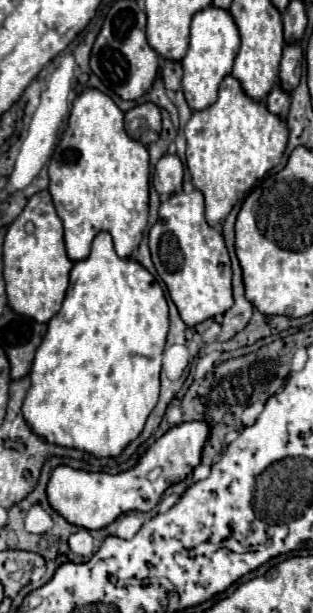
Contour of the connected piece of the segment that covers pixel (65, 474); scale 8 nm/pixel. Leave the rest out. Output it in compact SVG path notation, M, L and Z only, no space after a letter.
M182 422L178 426L172 426L140 456L136 466L120 474L84 472L60 464L52 470L50 480L46 484L48 504L66 522L86 530L100 530L112 524L118 516L132 510L150 512L158 504L164 490L184 480L192 472L192 468L200 462L200 452L206 436L208 436L206 422Z

